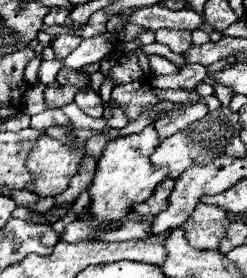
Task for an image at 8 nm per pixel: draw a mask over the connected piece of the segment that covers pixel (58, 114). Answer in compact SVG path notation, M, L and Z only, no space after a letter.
M44 110L44 112L36 114L36 116L32 116L32 124L30 126L42 132L42 130L46 130L46 128L50 128L55 124L66 125L69 130L72 129L66 114L62 110Z

